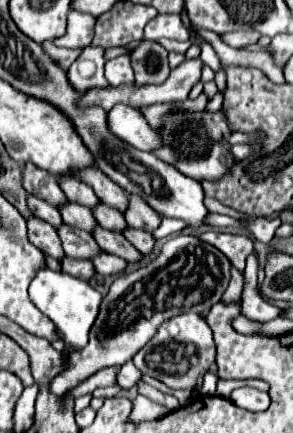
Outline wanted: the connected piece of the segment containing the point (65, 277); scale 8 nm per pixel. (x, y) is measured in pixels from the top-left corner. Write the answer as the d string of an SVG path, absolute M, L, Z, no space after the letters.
M40 268L30 284L30 300L32 304L44 314L48 316L58 330L64 332L66 338L66 350L64 354L68 354L68 346L74 348L84 348L84 344L88 344L88 332L96 320L96 312L100 308L100 300L102 294L90 286L86 280L70 276L66 272L54 272L50 268Z

